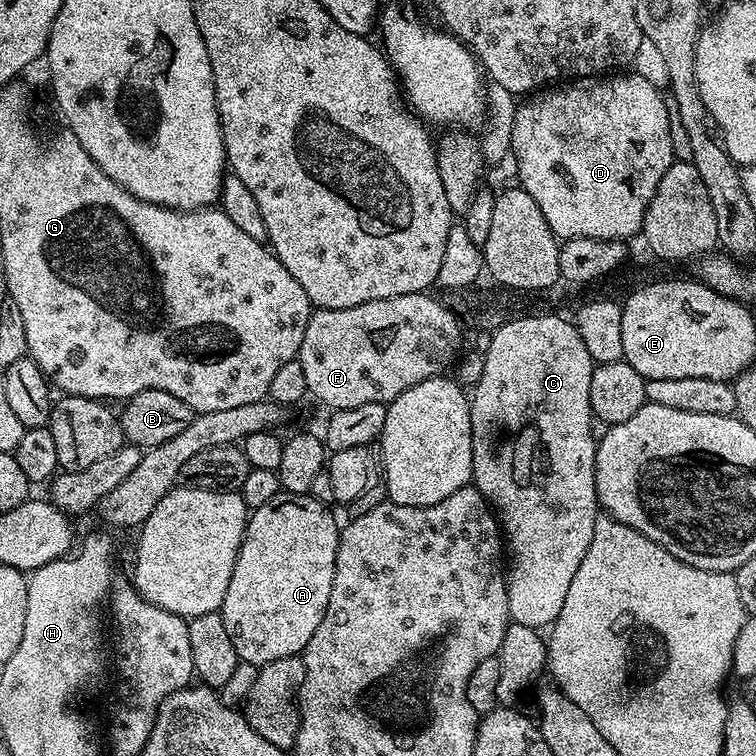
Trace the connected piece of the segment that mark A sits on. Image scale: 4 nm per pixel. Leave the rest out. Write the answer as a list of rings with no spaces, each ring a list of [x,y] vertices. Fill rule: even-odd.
[[[283,490],[266,506],[251,509],[234,574],[230,574],[230,586],[219,611],[226,622],[226,634],[230,634],[230,642],[234,642],[234,650],[243,663],[259,666],[274,662],[274,658],[299,656],[314,638],[314,630],[318,630],[318,622],[326,614],[326,602],[330,602],[330,586],[334,586],[341,525],[336,524],[332,510],[310,494]]]

